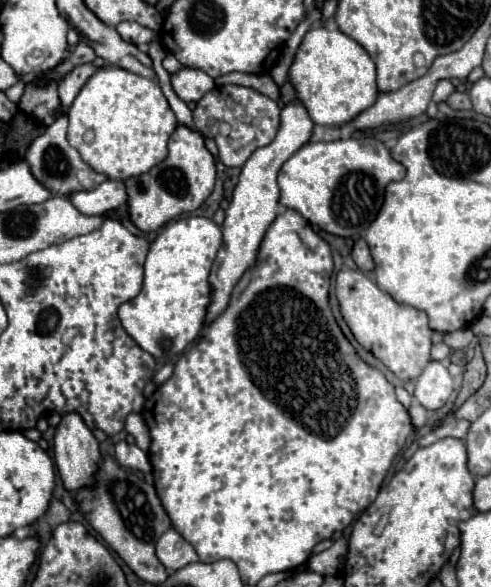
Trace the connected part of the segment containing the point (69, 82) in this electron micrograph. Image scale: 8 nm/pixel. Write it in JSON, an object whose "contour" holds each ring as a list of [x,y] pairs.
{"contour":[[[86,63],[86,65],[78,65],[72,73],[68,73],[60,85],[58,85],[58,97],[60,97],[60,109],[58,113],[64,115],[68,111],[68,107],[72,105],[74,97],[80,93],[82,85],[90,79],[90,75],[96,71],[96,67],[92,63]]]}

